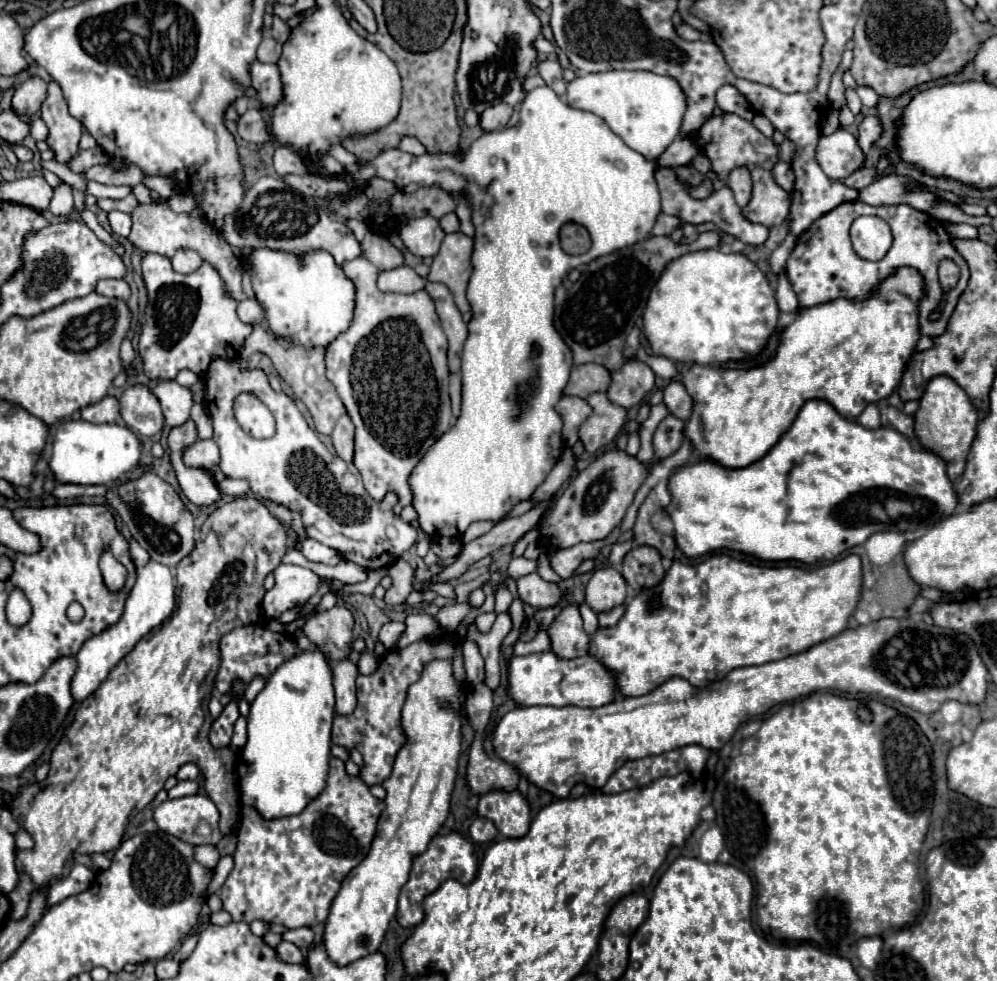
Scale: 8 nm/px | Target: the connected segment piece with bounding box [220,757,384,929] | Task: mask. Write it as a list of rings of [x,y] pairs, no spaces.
[[[332,757],[324,791],[312,799],[306,809],[292,817],[264,819],[254,807],[242,807],[242,821],[236,833],[234,869],[220,889],[222,909],[232,915],[232,921],[250,923],[254,919],[280,923],[288,929],[314,927],[326,921],[332,899],[336,897],[342,879],[368,855],[368,849],[376,837],[378,819],[384,803],[376,799],[368,785],[360,777],[350,777],[344,769],[344,761]]]

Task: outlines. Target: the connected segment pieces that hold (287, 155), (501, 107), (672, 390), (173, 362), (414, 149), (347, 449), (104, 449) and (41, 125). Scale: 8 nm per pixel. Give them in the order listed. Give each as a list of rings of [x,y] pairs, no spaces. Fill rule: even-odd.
[[[278,147],[276,153],[274,153],[274,169],[276,169],[276,173],[280,177],[286,177],[286,175],[290,175],[294,171],[298,175],[302,175],[302,173],[308,171],[308,167],[302,161],[302,157],[294,155],[290,149],[284,149],[284,147]]]
[[[498,103],[490,109],[486,109],[482,115],[480,115],[480,125],[484,131],[494,131],[494,129],[502,129],[508,119],[512,115],[512,107],[510,105],[504,105],[504,103]]]
[[[670,381],[664,389],[664,405],[668,407],[668,411],[678,417],[678,419],[688,419],[690,417],[690,407],[692,407],[692,399],[686,393],[686,389],[678,383],[678,381]]]
[[[146,253],[142,257],[142,277],[148,295],[146,295],[138,353],[144,363],[144,373],[150,381],[160,381],[160,379],[174,381],[180,369],[190,369],[192,373],[202,377],[208,371],[208,365],[216,357],[224,357],[228,361],[240,357],[240,351],[244,347],[246,337],[252,333],[252,327],[238,319],[236,301],[232,297],[226,297],[220,275],[208,263],[202,263],[202,267],[190,275],[180,275],[172,269],[168,257],[162,257],[158,253]]]
[[[404,137],[402,141],[400,141],[400,145],[398,145],[402,151],[406,151],[406,153],[410,153],[410,155],[424,155],[426,153],[426,149],[424,149],[424,145],[416,139],[416,137]]]
[[[342,415],[332,431],[332,443],[336,449],[336,455],[344,461],[352,461],[354,455],[354,425],[348,415]]]
[[[64,421],[58,425],[46,459],[54,479],[68,485],[110,485],[138,465],[140,441],[124,425],[94,425],[88,421]]]
[[[34,117],[30,123],[30,135],[34,137],[34,141],[44,141],[48,135],[48,127],[40,117]]]

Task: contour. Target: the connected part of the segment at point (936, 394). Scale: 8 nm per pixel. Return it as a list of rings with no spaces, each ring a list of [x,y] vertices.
[[[938,375],[926,385],[914,421],[916,421],[914,423],[916,437],[920,439],[924,449],[940,455],[946,461],[950,479],[956,481],[964,471],[964,463],[970,453],[972,439],[976,437],[978,415],[970,397],[964,393],[964,389],[960,389],[960,385],[956,385],[956,381],[952,381],[946,375]]]

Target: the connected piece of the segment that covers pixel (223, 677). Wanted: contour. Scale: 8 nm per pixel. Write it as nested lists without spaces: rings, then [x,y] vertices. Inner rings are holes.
[[[248,625],[248,627],[236,627],[230,633],[226,633],[220,639],[220,669],[216,673],[214,679],[214,687],[220,693],[230,693],[232,681],[236,677],[244,679],[246,683],[250,683],[254,677],[264,675],[270,677],[278,665],[282,665],[284,661],[288,661],[292,655],[296,653],[296,645],[294,639],[284,635],[284,633],[276,633],[270,631],[262,625]]]

